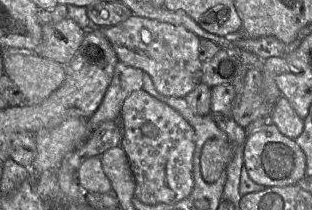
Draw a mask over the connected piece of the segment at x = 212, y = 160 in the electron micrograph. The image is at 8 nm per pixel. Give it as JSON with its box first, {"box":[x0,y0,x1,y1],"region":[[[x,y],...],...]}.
{"box":[200,139,234,183],"region":[[[209,139],[203,145],[200,165],[206,183],[215,182],[233,157],[234,147],[228,140]]]}

